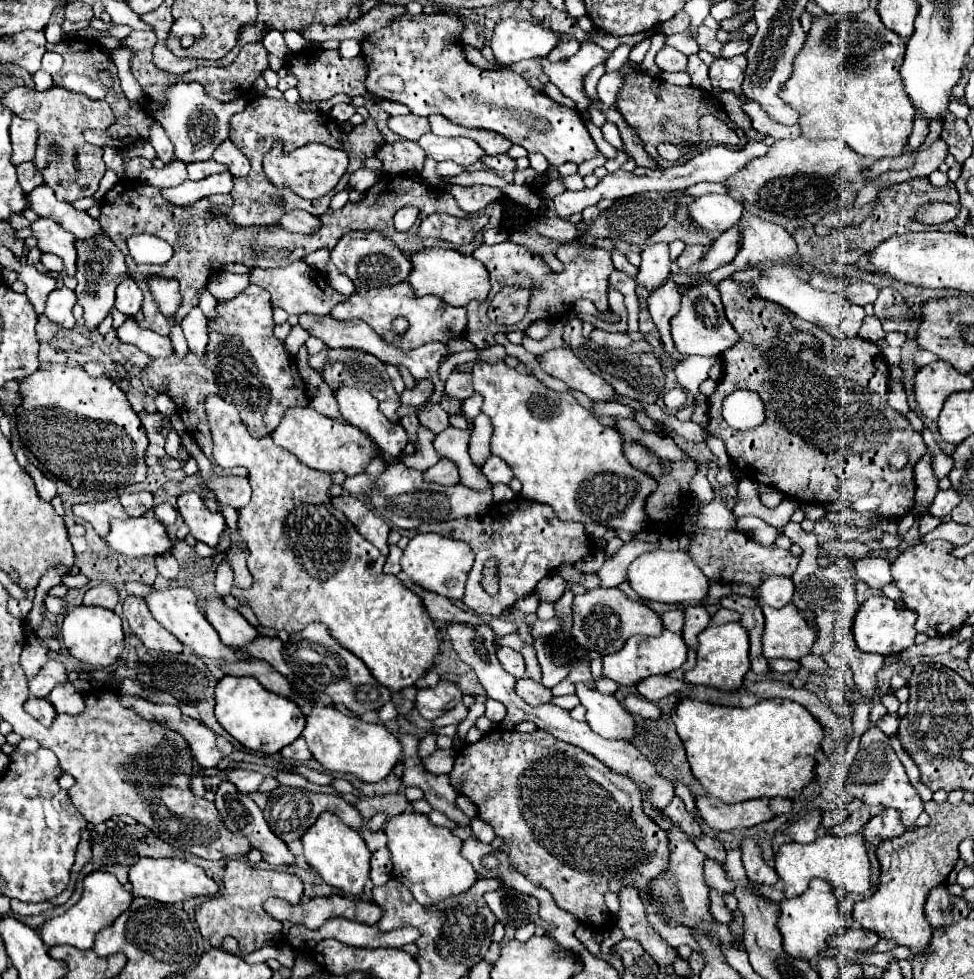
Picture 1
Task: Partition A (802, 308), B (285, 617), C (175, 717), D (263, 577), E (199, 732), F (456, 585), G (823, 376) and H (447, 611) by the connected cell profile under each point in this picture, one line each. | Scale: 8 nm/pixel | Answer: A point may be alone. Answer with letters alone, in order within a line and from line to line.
A
B D
C E
F
G
H

